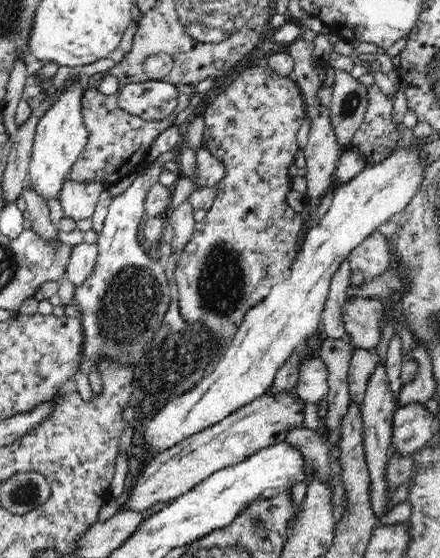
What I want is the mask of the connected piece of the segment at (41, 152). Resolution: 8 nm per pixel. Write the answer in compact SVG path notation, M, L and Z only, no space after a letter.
M80 78L66 81L64 88L61 91L56 91L55 98L49 108L39 117L35 138L33 139L27 185L30 185L37 194L42 195L42 198L46 201L58 199L59 193L64 190L64 183L68 181L74 162L87 144L88 130L84 125L82 102L80 102L82 95L82 81Z

